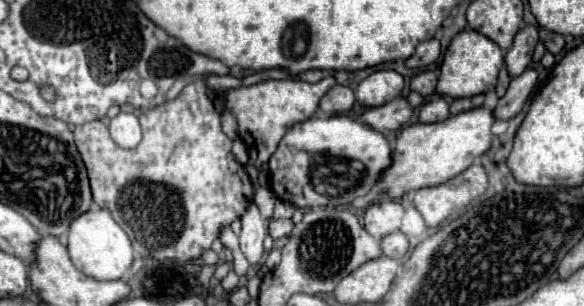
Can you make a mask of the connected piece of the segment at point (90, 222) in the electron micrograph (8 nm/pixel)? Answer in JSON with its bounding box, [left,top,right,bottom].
[69,209,133,281]

